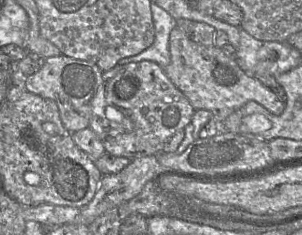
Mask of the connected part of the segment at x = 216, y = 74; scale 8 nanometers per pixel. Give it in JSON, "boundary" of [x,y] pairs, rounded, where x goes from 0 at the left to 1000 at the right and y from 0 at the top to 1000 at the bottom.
{"boundary":[[[579,115],[563,136],[560,217],[566,255],[543,289],[546,315],[619,413],[646,468],[702,477],[728,536],[755,494],[825,430],[858,438],[907,489],[937,481],[944,438],[851,332],[805,302],[781,251],[748,234],[732,204],[646,183]]]}

